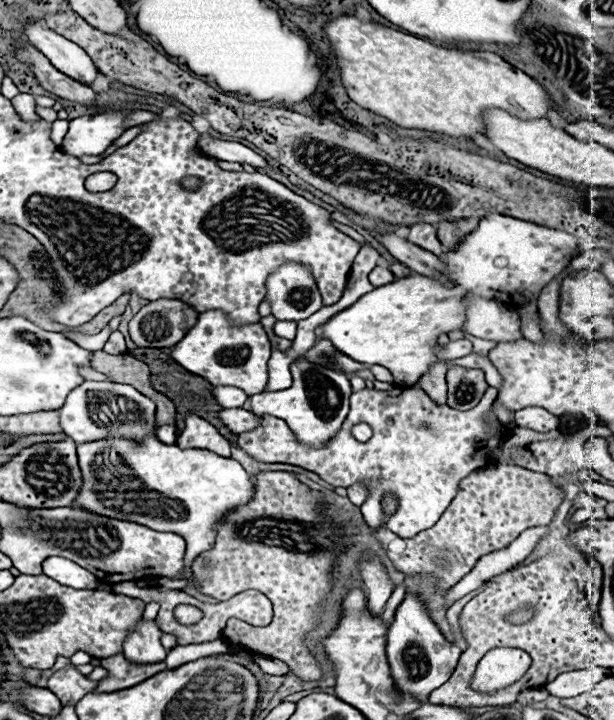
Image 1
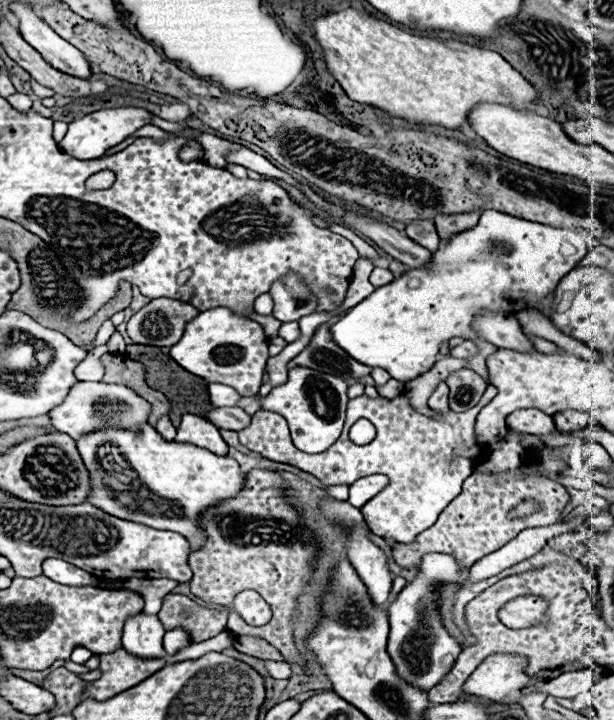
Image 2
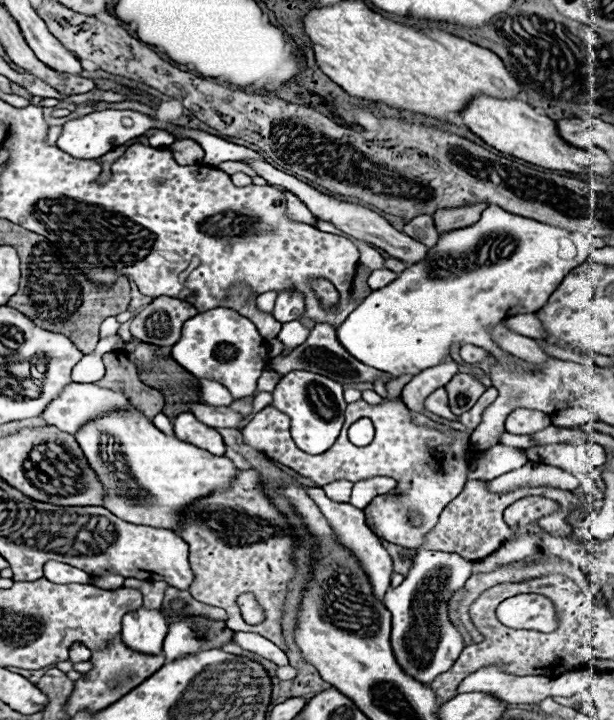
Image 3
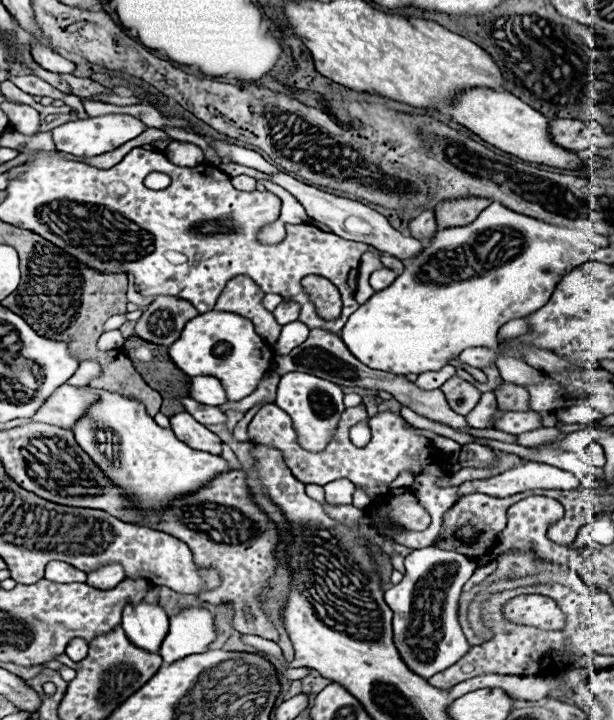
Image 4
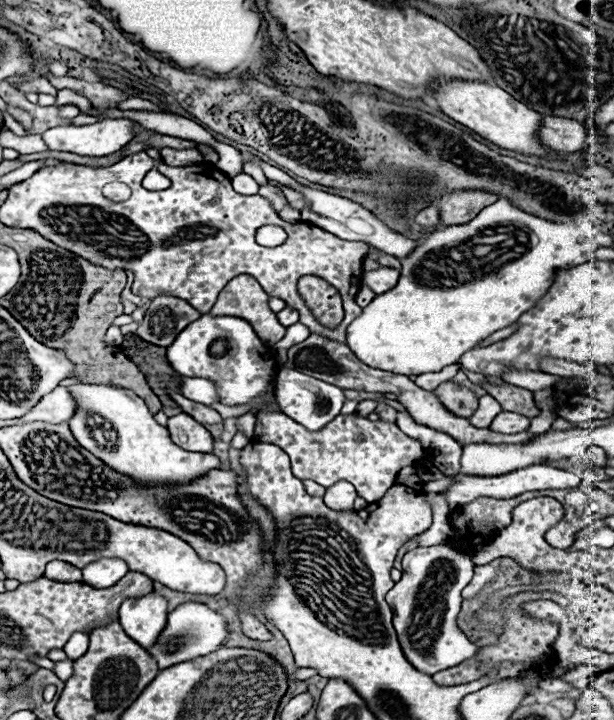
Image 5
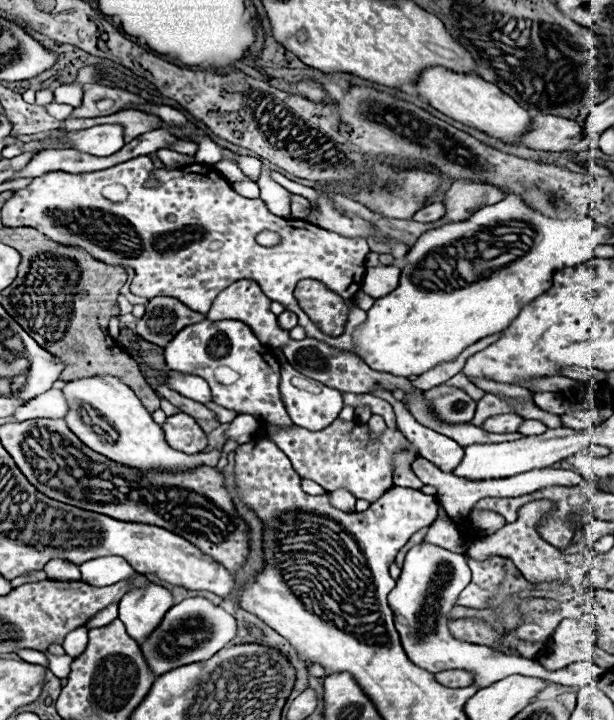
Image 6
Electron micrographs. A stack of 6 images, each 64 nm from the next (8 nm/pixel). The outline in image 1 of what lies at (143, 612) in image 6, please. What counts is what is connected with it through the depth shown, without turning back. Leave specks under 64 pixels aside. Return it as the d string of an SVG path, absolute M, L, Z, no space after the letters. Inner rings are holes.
M140 620L136 630L126 638L124 656L132 664L156 664L166 658L166 650L160 644L162 630L154 622Z

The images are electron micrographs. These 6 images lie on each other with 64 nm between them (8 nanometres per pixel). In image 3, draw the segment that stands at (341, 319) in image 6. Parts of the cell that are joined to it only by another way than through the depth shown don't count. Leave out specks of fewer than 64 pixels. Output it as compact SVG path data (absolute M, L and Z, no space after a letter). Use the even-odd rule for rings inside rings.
M314 280L314 290L320 296L322 304L326 304L326 306L338 304L338 290L328 280Z

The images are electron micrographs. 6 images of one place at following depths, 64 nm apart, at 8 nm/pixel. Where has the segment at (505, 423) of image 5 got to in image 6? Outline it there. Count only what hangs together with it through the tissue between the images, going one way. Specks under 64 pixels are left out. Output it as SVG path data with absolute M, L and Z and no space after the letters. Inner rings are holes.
M500 414L500 416L492 416L490 420L486 420L482 428L496 432L496 434L508 434L508 432L518 432L522 422L524 418L518 414Z

